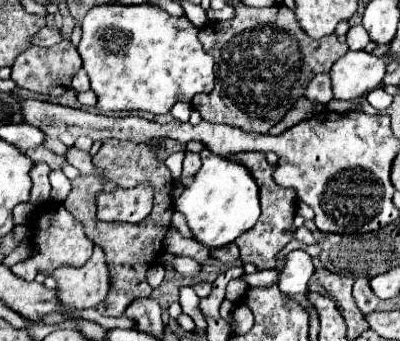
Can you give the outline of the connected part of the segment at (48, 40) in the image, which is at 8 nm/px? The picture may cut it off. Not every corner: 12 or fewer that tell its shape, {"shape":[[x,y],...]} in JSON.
{"shape":[[44,28],[30,44],[50,48],[62,40],[60,30]]}

